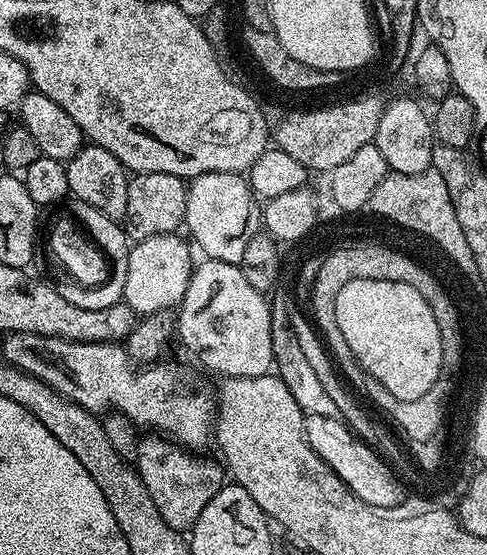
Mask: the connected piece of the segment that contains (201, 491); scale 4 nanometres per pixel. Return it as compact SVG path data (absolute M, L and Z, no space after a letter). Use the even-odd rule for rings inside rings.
M171 440L144 441L142 455L137 459L134 468L139 473L142 483L146 483L146 491L150 491L150 499L154 499L154 507L158 507L158 515L170 523L170 527L181 531L191 530L192 524L202 515L206 503L218 495L218 491L226 483L226 469L219 460L207 461L204 455L193 455L183 447L177 447Z

